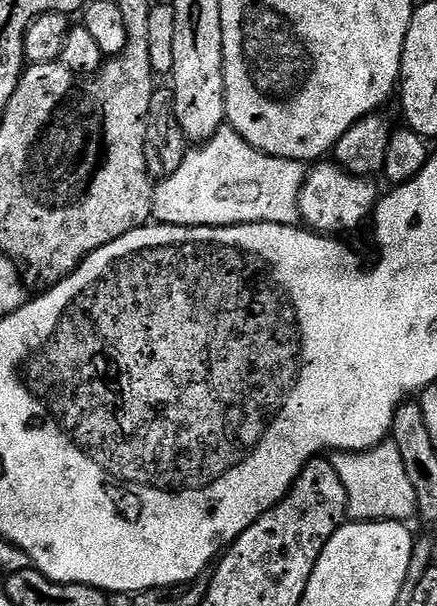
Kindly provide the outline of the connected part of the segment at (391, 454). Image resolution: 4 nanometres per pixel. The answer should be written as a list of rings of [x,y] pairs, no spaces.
[[[385,439],[373,449],[361,453],[333,453],[330,457],[334,471],[338,471],[338,479],[342,479],[342,487],[346,487],[349,518],[358,521],[399,521],[407,522],[407,517],[415,518],[416,496],[414,487],[406,475],[406,467],[402,463],[402,455],[391,439]]]

